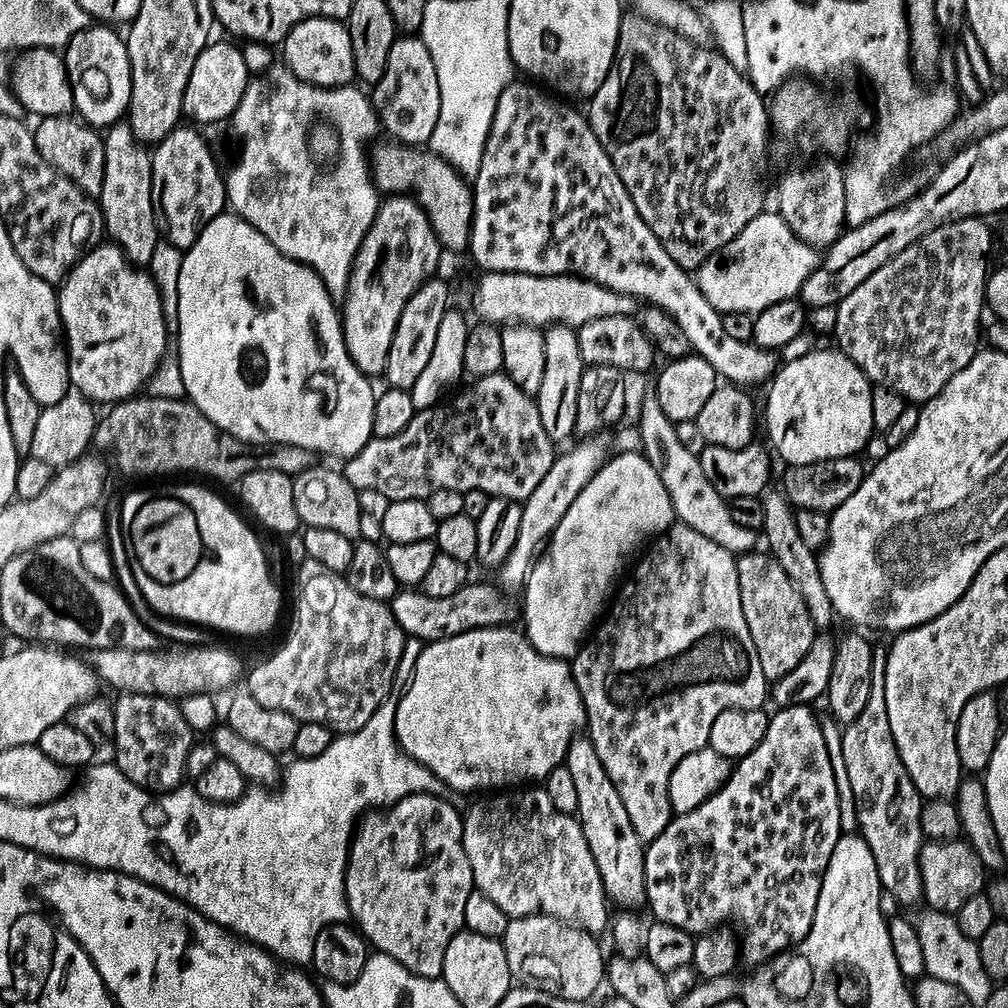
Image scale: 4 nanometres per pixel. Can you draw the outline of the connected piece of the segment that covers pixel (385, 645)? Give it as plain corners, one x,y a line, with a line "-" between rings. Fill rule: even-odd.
307,558
299,561
298,568
300,569
296,572
296,601
292,604
292,625
288,628
288,637
285,638
284,645
269,660
254,665
249,672
247,669
246,680
248,676
248,684
246,684
246,691
257,702
262,702
262,706
270,706
270,710
282,710
282,714
290,714
295,720
328,725
336,734
353,732
362,726
366,726
366,722
370,722
370,714
374,714
374,710
378,710
378,706
382,706
382,702
393,691
392,683
395,685
398,680
396,671
398,670
398,662
402,658
406,639
404,631
402,626
398,626
391,607
385,601
366,598
366,594
358,594
358,590
354,590
354,586
350,586
350,582
341,573
326,570
326,566
321,566
318,562

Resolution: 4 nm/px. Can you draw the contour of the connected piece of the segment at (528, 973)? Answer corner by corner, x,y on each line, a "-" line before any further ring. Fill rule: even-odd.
518,916
509,919
502,943
506,962
510,962
510,970
517,981
535,982
544,991
567,1000
591,1001
592,995
599,990
600,984
602,988
606,980
606,955
596,940
599,939
593,933
577,928
575,924
564,924
552,916

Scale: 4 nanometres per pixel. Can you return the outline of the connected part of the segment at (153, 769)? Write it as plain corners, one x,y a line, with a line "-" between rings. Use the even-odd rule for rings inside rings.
146,694
117,695
114,700
114,738
111,747
116,748
114,762
139,788
153,794
172,792
181,787
186,780
186,758
194,743
192,727
182,718
182,710
175,700
167,700
164,696
147,696

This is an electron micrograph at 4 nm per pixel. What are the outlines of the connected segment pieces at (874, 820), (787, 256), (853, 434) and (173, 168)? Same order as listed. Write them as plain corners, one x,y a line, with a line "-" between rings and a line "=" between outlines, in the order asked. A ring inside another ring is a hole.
876,646
872,650
872,685
870,698
866,698
866,707
862,714
854,718
843,729
842,751
846,762
847,777
856,803
859,835
864,837
866,846
870,846
870,854
874,854
874,866
878,866
880,887
888,892
900,904
920,904
924,898
922,890
922,874
920,873
920,849
926,837
920,821
922,797
914,782
910,782
910,774
906,774
906,766
902,766
902,758
898,758
898,746
894,746
894,734
890,734
890,714
886,714
886,658
887,647
=
765,210
742,226
742,234
738,234
738,238
726,242
720,252
712,255
701,268
695,269
694,279
714,310
722,314
755,314
766,310
766,306
774,306
774,302
799,297
802,282
814,274
821,259
817,249
802,242
802,238
790,230
779,211
=
820,346
802,358
781,363
767,385
768,397
764,404
762,400
762,428
768,431
771,451
780,455
785,465
856,456
874,436
870,403
874,385
845,352
831,347
=
177,126
155,145
152,152
152,197
154,214
163,239
186,250
202,234
206,222
225,211
228,198
226,176
212,157
212,148
195,127

